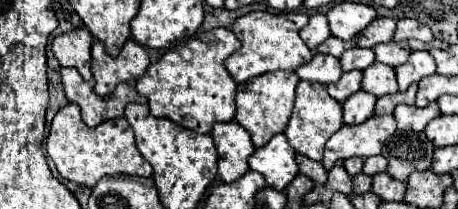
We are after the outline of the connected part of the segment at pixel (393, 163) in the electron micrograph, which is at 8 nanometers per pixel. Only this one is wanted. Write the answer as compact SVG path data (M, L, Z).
M396 130L382 148L388 158L388 174L396 180L406 180L414 170L428 170L432 164L434 146L424 132Z

